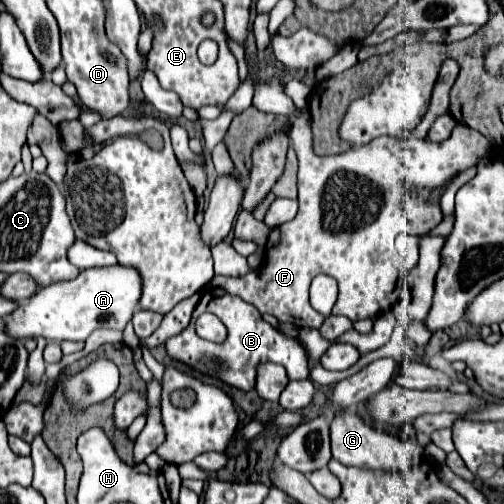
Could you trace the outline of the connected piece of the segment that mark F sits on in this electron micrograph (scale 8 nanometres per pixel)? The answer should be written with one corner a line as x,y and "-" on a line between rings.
303,113
295,119
289,139
297,153
299,173
297,173
297,187
299,187
299,213
293,221
277,227
267,241
263,265
257,271
249,271
243,277
215,277
211,285
223,287
227,293
253,303
261,313
275,315
281,323
293,323
295,327
313,327
319,329
323,325
323,315
317,313
309,303
309,285
315,275
325,273
337,279
339,283
339,297
333,307
335,315
345,315
351,321
357,319
373,319
385,311
389,311
397,299
393,289
399,281
397,269
393,261
387,261
387,255
393,251
393,241
401,231
411,231
413,235
425,235
429,229
437,227
443,219
439,203
419,203
415,199
417,187
441,187
449,177
455,173
469,169
483,159
491,143
473,131
467,125
457,125
451,137
443,143
427,143
417,141
411,137
409,141
397,137
377,137
363,147
353,147
339,155
325,155
319,157
311,151
311,121
309,115

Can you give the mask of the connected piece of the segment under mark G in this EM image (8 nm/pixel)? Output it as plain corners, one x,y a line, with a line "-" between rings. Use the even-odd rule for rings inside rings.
343,413
333,419
331,423
331,451
333,459
347,465
347,467
361,467
361,469
381,469
381,471
397,471
409,473
413,465
423,459
423,447
409,439
397,439
393,435
381,433
373,429
365,419
355,413

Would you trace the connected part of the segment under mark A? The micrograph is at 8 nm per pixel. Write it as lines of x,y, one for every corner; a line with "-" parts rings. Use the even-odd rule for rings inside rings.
115,265
85,269
75,279
41,287
27,301
19,303
19,307
5,319
5,333
21,341
37,337
47,341
85,341
91,331
101,327
123,331
137,307
139,291
141,279
131,267

